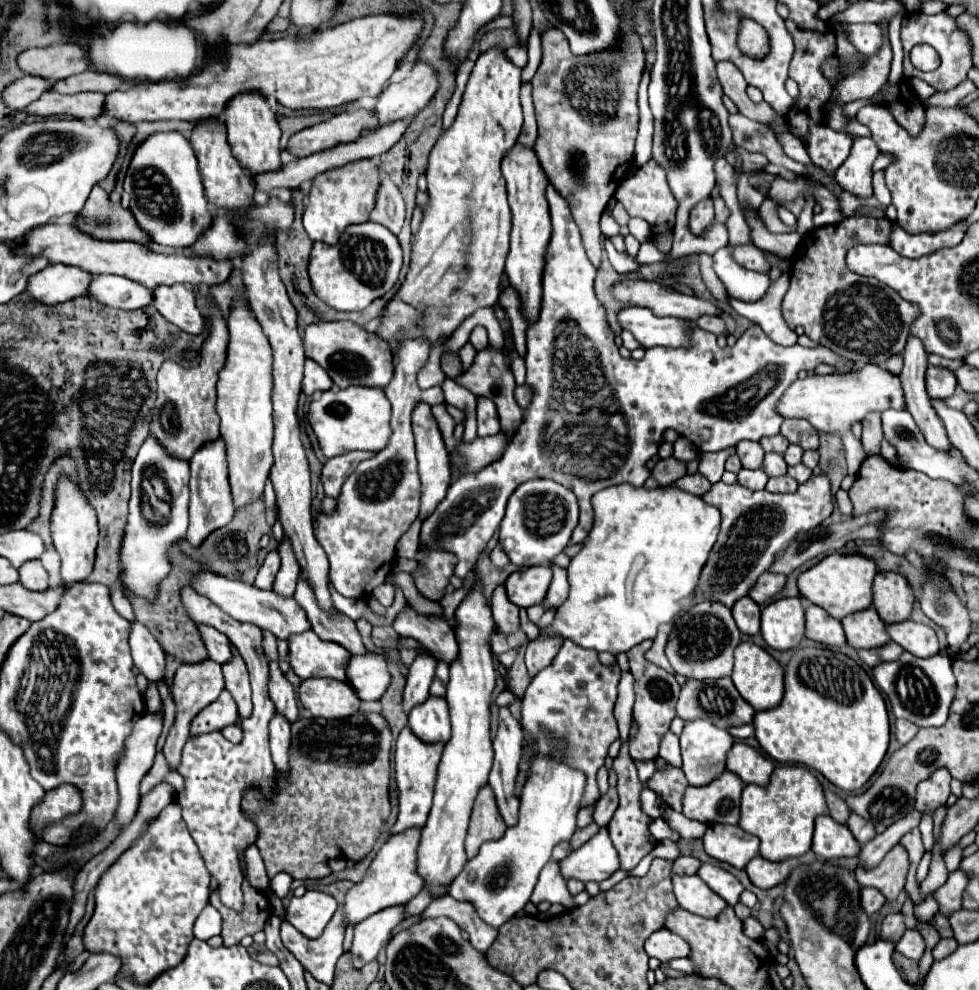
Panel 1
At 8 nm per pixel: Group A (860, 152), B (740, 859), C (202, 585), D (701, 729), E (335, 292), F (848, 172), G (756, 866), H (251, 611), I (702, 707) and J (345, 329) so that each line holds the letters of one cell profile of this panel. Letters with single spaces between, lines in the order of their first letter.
A F
B
C H
D
E
G
I
J

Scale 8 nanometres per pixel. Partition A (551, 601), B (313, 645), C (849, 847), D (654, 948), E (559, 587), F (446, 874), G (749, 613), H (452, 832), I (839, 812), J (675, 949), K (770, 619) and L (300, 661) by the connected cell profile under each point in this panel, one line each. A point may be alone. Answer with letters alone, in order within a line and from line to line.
A E
B L
C
D J
F H
G
I
K

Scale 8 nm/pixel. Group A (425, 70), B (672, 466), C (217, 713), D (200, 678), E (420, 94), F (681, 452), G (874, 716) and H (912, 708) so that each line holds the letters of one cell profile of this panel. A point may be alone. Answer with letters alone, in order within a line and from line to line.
A E
B
C
D
F
G
H

